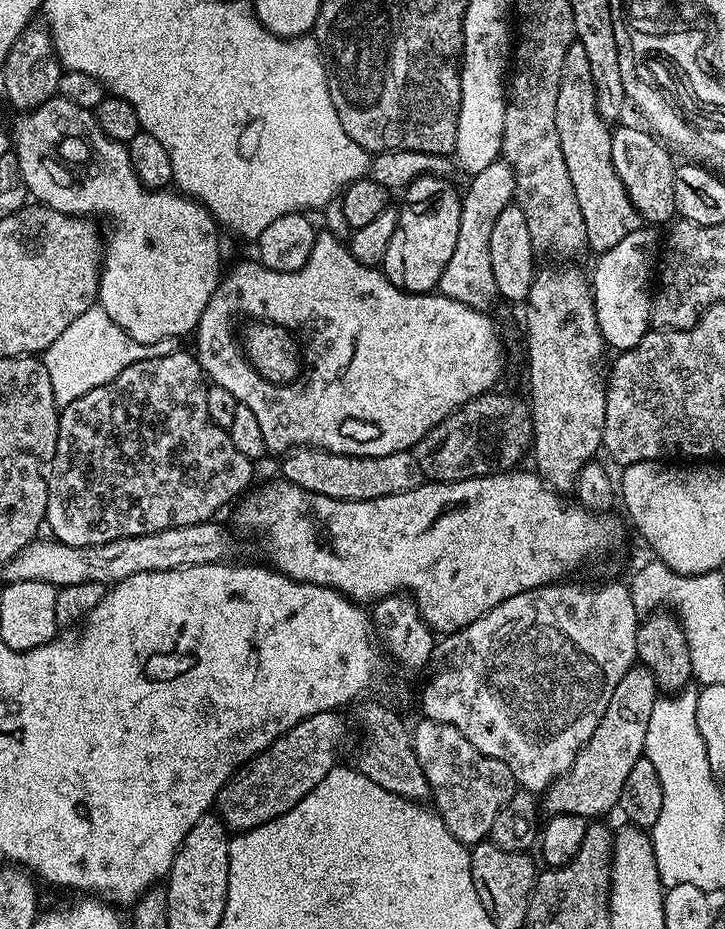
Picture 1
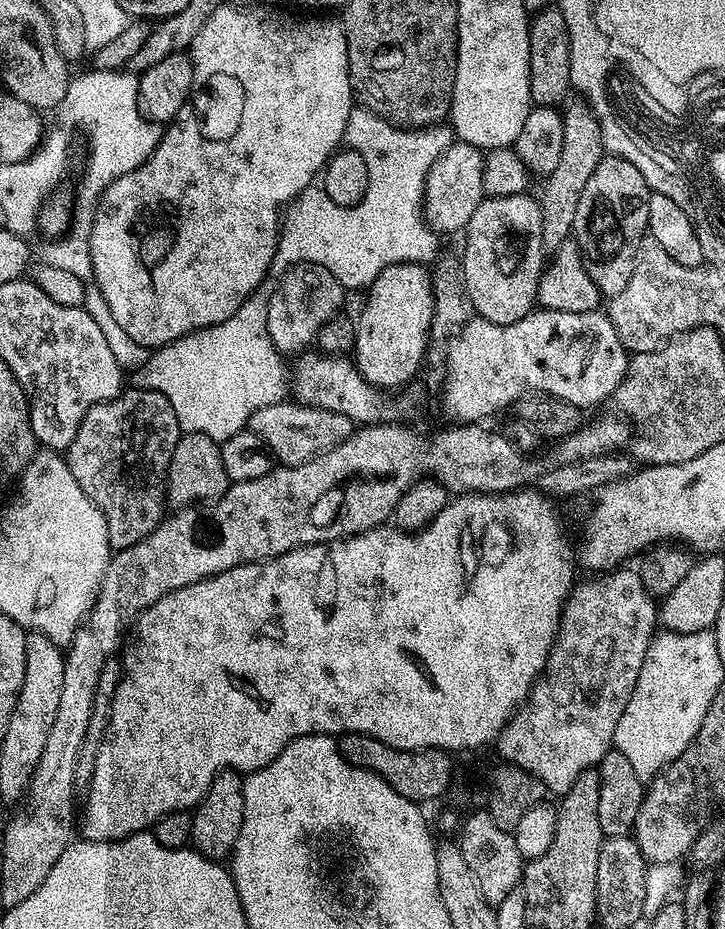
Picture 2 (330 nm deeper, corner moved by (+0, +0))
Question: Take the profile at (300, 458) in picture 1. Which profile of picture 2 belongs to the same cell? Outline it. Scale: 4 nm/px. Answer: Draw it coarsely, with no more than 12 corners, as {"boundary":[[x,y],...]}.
{"boundary":[[299,402],[256,410],[258,434],[281,465],[346,442],[346,414]]}

